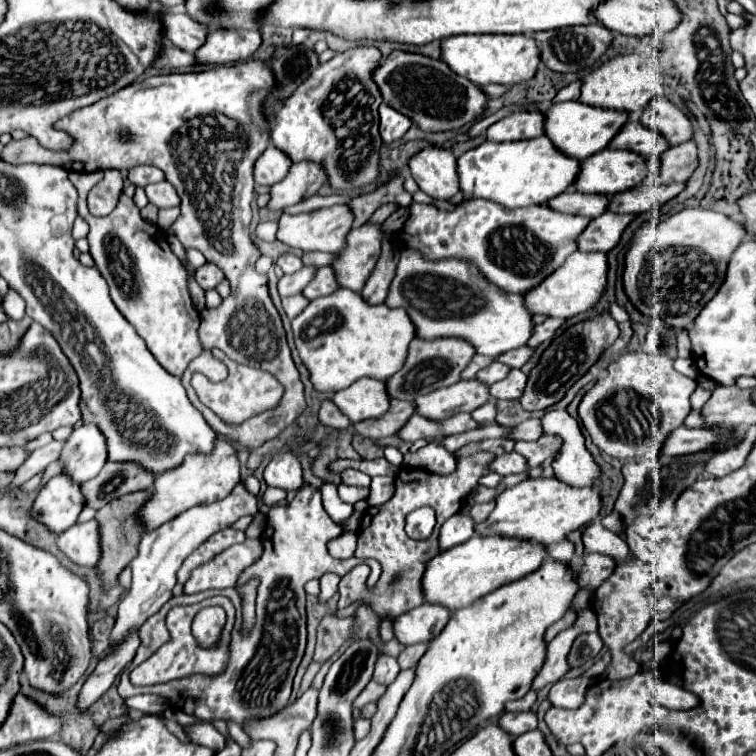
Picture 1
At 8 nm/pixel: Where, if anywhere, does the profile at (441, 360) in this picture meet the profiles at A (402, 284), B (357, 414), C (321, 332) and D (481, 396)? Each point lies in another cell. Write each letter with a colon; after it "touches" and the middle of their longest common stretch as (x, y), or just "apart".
A: touches (450, 336)
B: touches (387, 390)
C: touches (405, 360)
D: touches (437, 388)

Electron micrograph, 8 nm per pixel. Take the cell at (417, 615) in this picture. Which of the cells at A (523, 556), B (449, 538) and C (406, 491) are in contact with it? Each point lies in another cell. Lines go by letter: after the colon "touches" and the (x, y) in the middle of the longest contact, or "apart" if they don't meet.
A: touches (439, 604)
B: apart
C: touches (408, 610)

